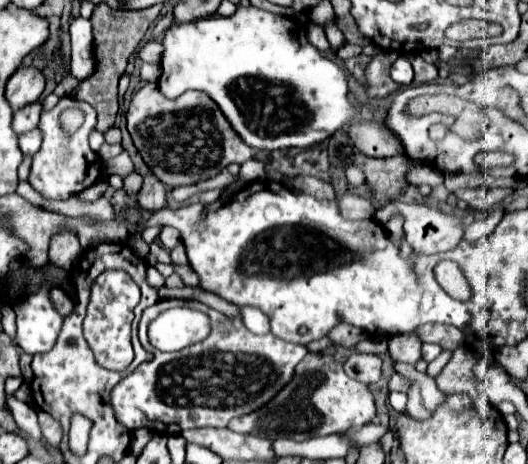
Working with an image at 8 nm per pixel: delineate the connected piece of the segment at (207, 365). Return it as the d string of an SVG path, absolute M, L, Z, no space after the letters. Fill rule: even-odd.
M159 300L145 308L139 322L139 340L153 358L139 364L111 390L111 406L117 422L127 430L149 428L155 434L167 436L179 434L185 428L225 428L231 418L259 410L291 382L295 366L307 354L305 346L285 342L271 332L257 336L245 328L241 318L229 318L197 300ZM173 306L189 306L205 312L211 318L211 334L203 342L179 352L161 352L149 344L147 326L159 312Z

